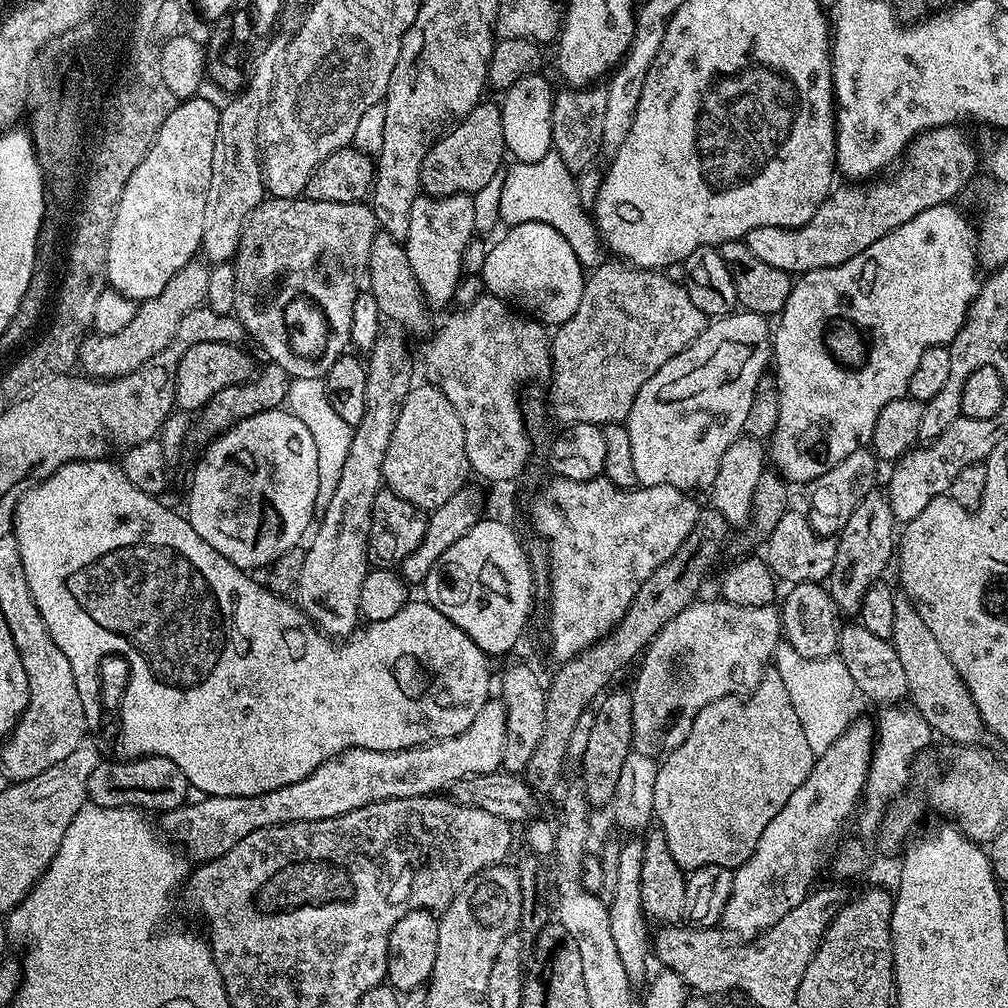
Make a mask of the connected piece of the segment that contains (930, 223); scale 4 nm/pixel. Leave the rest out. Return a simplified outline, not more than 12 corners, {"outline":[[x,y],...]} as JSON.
{"outline":[[955,203],[793,283],[771,463],[867,445],[980,292]]}

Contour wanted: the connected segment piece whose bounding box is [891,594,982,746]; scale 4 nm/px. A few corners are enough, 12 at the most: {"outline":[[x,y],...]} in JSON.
{"outline":[[912,601],[891,642],[910,703],[933,733],[979,745],[982,723],[954,662]]}

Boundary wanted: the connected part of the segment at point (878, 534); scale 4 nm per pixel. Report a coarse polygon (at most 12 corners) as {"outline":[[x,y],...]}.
{"outline":[[873,490],[838,533],[826,587],[852,618],[894,556],[894,519]]}

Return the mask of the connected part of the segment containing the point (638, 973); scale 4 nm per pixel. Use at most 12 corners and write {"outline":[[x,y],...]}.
{"outline":[[643,839],[623,841],[618,886],[607,901],[610,934],[633,982],[647,977]]}

